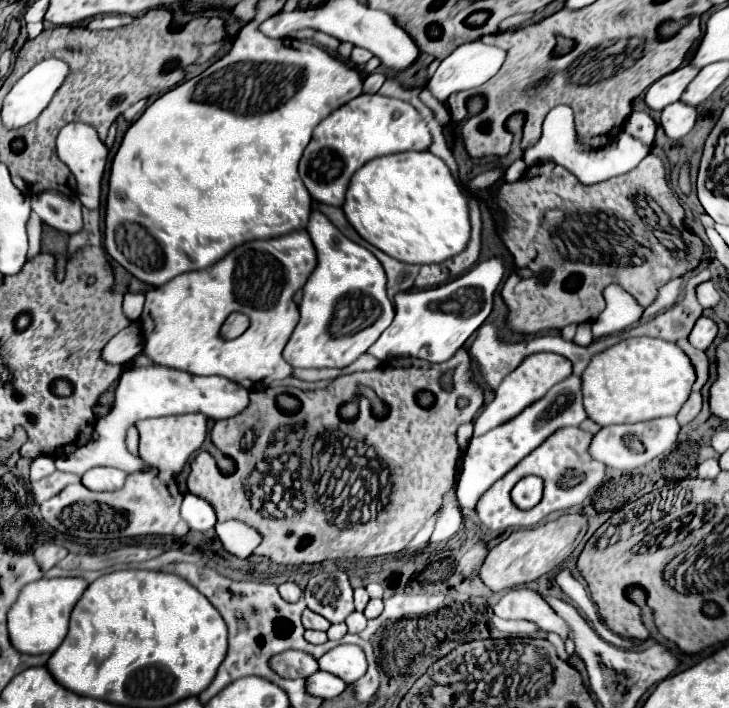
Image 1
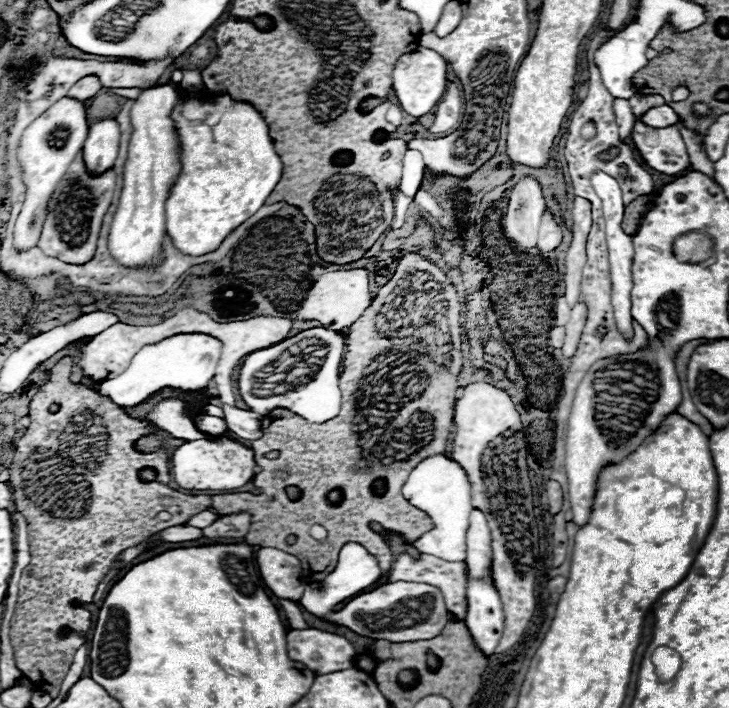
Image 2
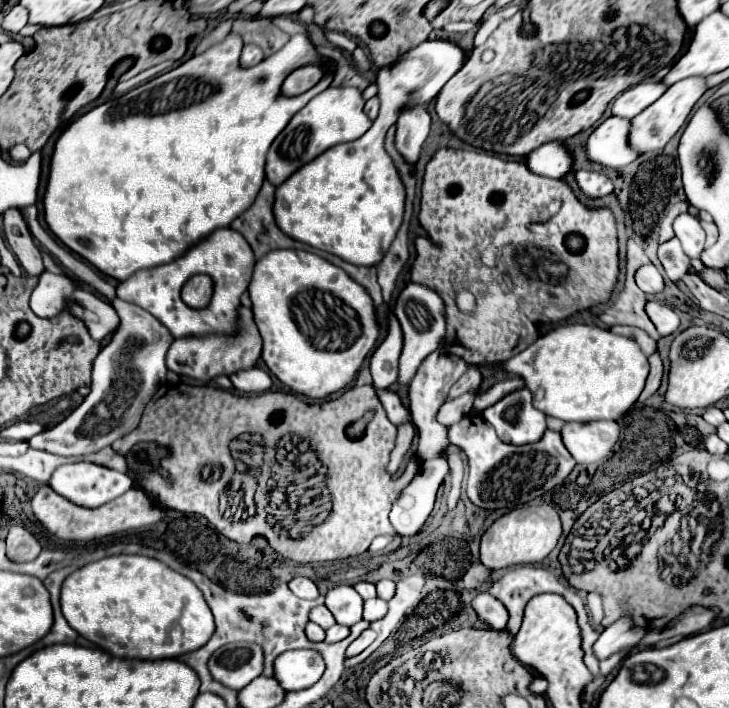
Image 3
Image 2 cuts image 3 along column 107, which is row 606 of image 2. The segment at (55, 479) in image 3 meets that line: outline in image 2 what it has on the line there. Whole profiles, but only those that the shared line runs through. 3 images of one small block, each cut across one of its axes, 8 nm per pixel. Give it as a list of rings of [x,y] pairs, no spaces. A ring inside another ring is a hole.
[[[472,510],[470,514],[470,528],[468,528],[468,536],[466,536],[466,544],[468,544],[468,552],[466,552],[466,570],[468,570],[468,578],[466,578],[466,602],[468,602],[468,610],[466,610],[466,618],[464,624],[474,640],[474,644],[480,648],[480,652],[484,652],[486,656],[494,654],[494,648],[498,646],[500,638],[502,638],[502,630],[504,630],[504,610],[502,610],[502,600],[498,596],[498,590],[494,588],[494,578],[492,578],[492,546],[490,546],[490,528],[488,522],[484,518],[484,514],[480,510]]]

